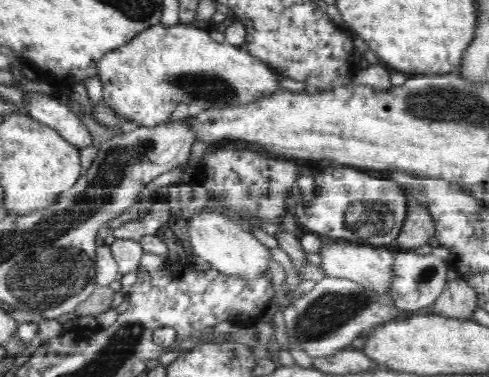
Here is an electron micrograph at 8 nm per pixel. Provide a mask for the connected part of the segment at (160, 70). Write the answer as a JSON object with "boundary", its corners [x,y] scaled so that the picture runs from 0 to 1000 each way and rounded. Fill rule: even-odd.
{"boundary":[[[368,58],[299,72],[258,122],[209,143],[196,180],[211,223],[211,257],[221,279],[288,337],[331,332],[368,271],[378,271],[391,292],[409,300],[429,284],[499,281],[532,249],[579,236],[573,231],[577,194],[558,191],[556,180],[548,180],[540,162],[524,159],[503,127],[462,111],[446,114],[429,98],[427,77]]]}

